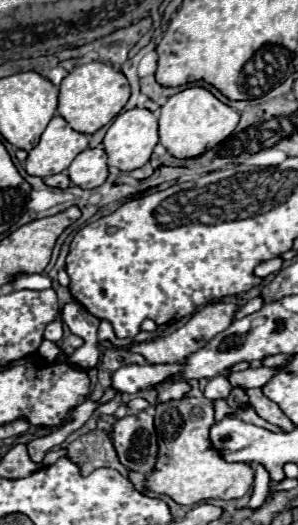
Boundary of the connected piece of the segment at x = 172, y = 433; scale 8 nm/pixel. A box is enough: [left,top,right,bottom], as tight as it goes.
[147,397,255,505]

